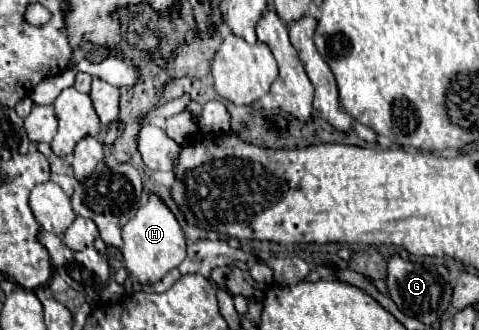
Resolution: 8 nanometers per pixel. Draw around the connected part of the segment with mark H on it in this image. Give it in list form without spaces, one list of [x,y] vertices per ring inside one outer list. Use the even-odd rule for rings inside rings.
[[[149,196],[149,200],[137,210],[135,218],[131,218],[123,228],[123,262],[129,272],[129,278],[139,284],[155,284],[169,270],[177,268],[181,260],[185,260],[185,236],[171,214],[171,210],[157,198]]]

